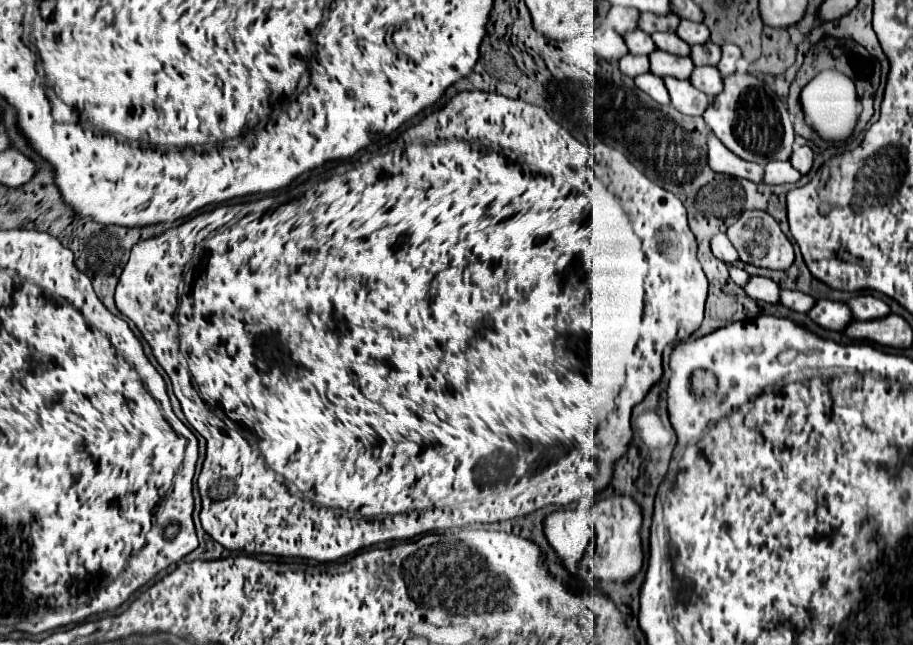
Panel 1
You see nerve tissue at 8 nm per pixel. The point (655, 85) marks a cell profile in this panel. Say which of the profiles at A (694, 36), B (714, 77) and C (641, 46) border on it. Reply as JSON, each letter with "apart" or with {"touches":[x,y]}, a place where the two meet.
{"A":"apart","B":"apart","C":"apart"}

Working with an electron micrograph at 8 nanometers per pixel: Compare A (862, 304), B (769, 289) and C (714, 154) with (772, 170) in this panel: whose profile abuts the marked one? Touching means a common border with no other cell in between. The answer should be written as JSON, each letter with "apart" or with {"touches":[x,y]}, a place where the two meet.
{"A":"apart","B":"apart","C":{"touches":[764,173]}}

